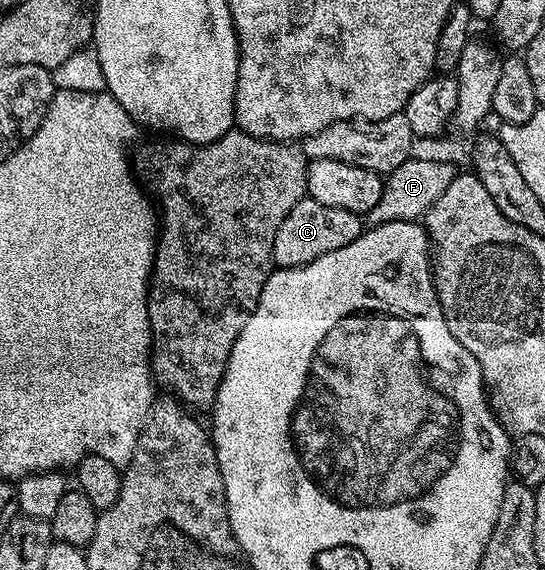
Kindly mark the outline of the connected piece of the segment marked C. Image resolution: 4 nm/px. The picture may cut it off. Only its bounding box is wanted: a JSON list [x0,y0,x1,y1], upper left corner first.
[272,196,362,269]

